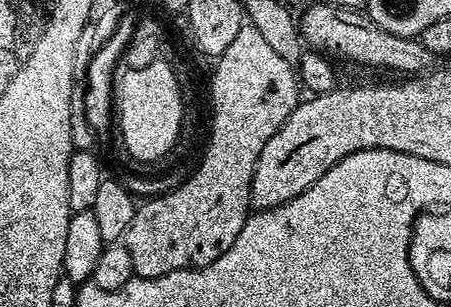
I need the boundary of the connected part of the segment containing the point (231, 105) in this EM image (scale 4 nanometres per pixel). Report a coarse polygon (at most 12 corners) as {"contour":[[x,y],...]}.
{"contour":[[250,23],[209,77],[211,138],[136,208],[137,277],[225,255],[261,147],[300,103],[296,66]]}

